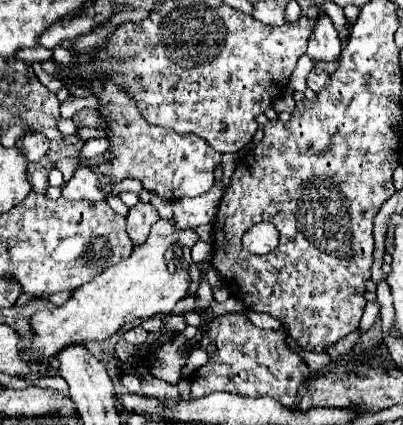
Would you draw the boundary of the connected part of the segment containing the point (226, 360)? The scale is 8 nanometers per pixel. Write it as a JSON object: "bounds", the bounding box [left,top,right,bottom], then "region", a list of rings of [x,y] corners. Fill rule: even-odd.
{"bounds":[190,313,310,407],"region":[[[226,313],[208,325],[210,343],[216,347],[208,363],[192,375],[190,399],[206,397],[214,391],[224,391],[242,397],[272,397],[282,407],[292,407],[300,385],[310,377],[306,363],[286,345],[286,329],[258,329],[246,313]]]}

